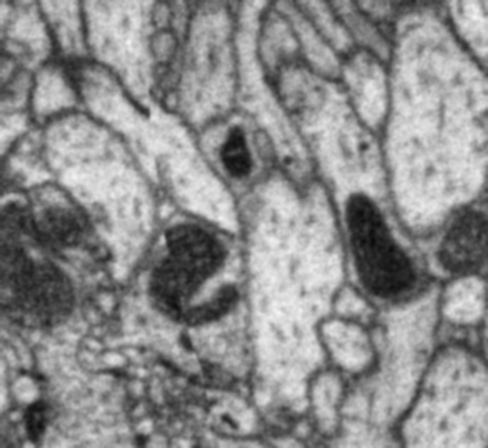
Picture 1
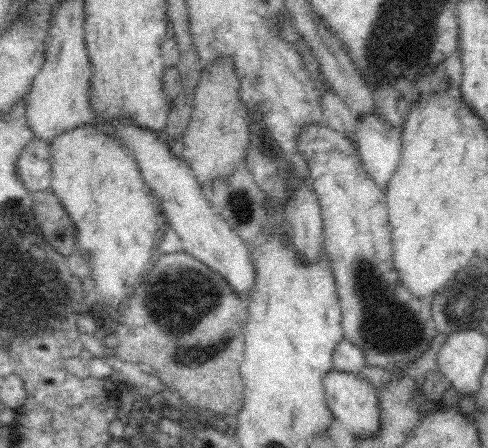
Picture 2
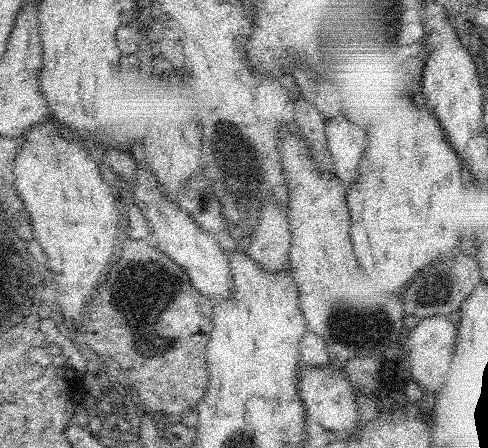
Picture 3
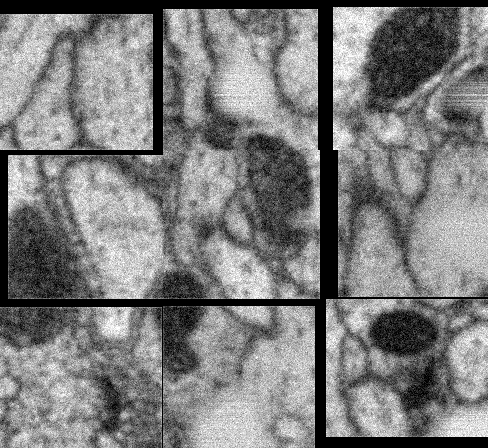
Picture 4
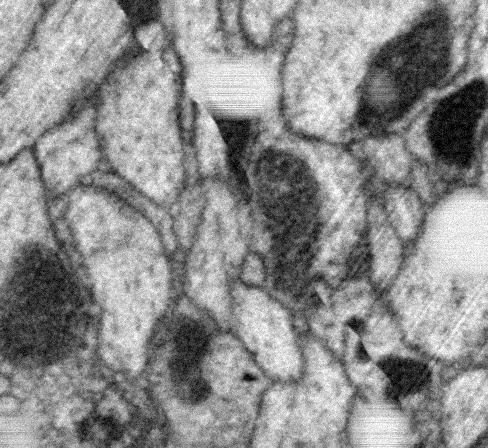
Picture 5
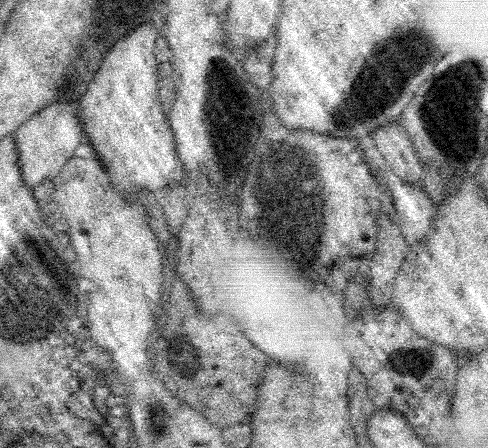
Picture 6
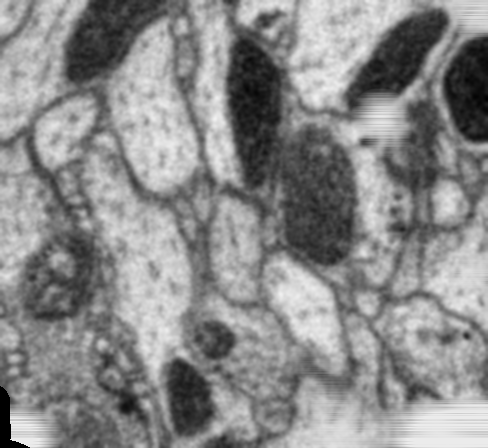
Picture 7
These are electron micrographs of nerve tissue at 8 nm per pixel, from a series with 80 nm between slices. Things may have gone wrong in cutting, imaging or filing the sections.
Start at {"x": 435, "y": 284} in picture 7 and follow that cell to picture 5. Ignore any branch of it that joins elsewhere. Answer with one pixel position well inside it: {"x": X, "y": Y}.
{"x": 454, "y": 288}

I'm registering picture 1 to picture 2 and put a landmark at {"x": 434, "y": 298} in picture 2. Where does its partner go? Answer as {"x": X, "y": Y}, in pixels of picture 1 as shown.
{"x": 435, "y": 250}

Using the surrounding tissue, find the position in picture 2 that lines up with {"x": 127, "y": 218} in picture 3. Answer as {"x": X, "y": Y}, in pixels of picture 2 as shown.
{"x": 166, "y": 231}

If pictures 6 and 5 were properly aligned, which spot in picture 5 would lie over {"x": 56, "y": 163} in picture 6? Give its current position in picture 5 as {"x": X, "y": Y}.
{"x": 70, "y": 190}

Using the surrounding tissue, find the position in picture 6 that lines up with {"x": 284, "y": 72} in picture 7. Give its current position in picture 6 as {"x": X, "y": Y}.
{"x": 261, "y": 99}

